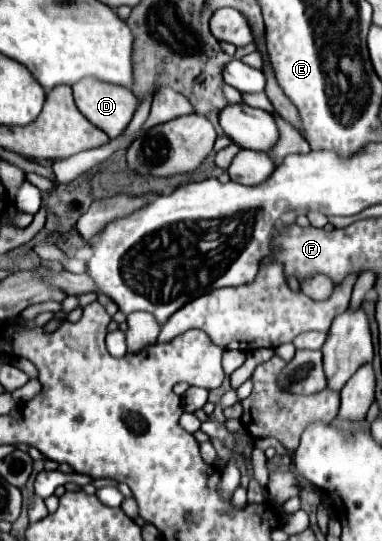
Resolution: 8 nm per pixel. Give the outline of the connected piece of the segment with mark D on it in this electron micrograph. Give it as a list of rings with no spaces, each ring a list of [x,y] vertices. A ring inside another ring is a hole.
[[[81,79],[71,85],[75,105],[79,111],[99,129],[103,129],[109,139],[115,139],[129,125],[137,99],[135,95],[121,85],[103,83],[99,79]]]

